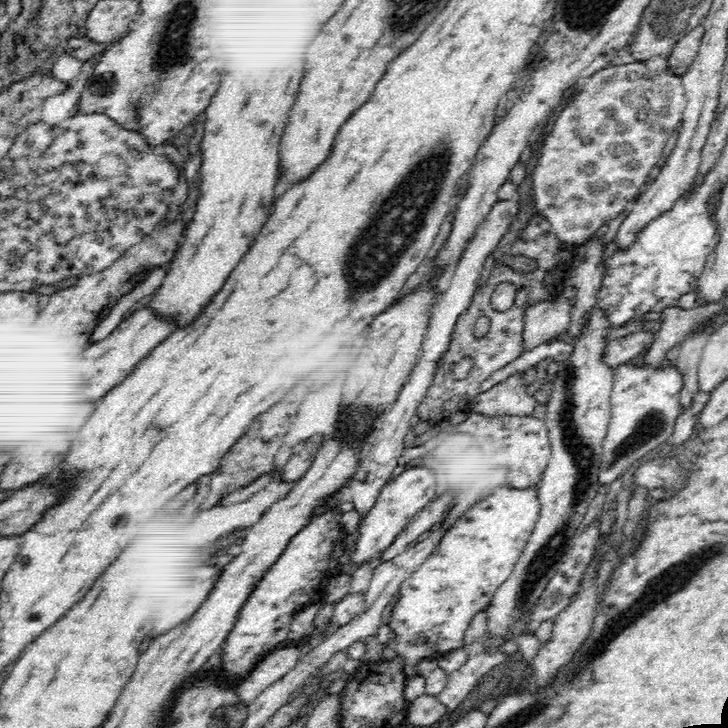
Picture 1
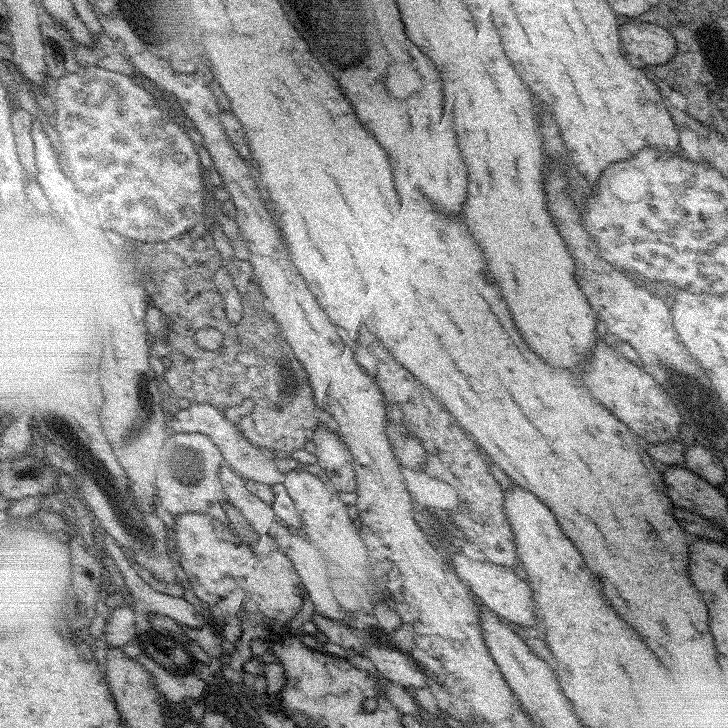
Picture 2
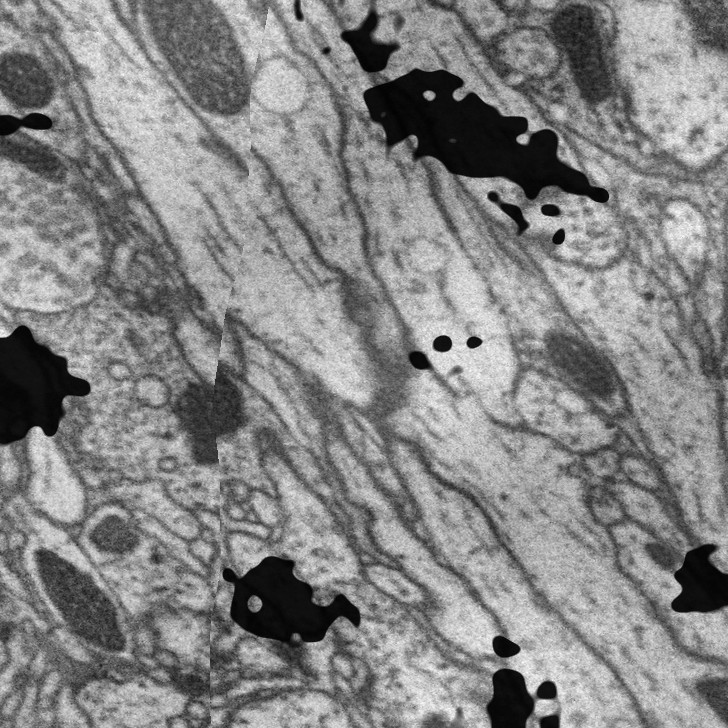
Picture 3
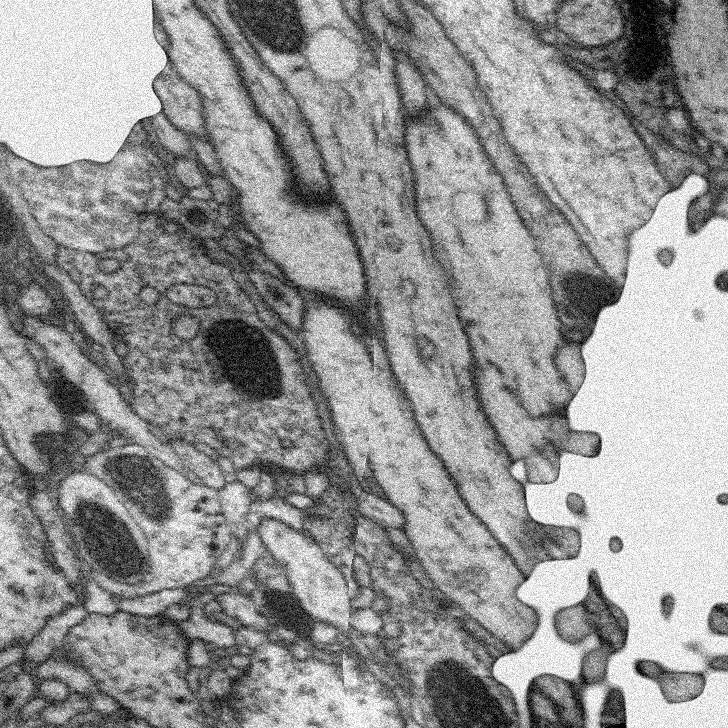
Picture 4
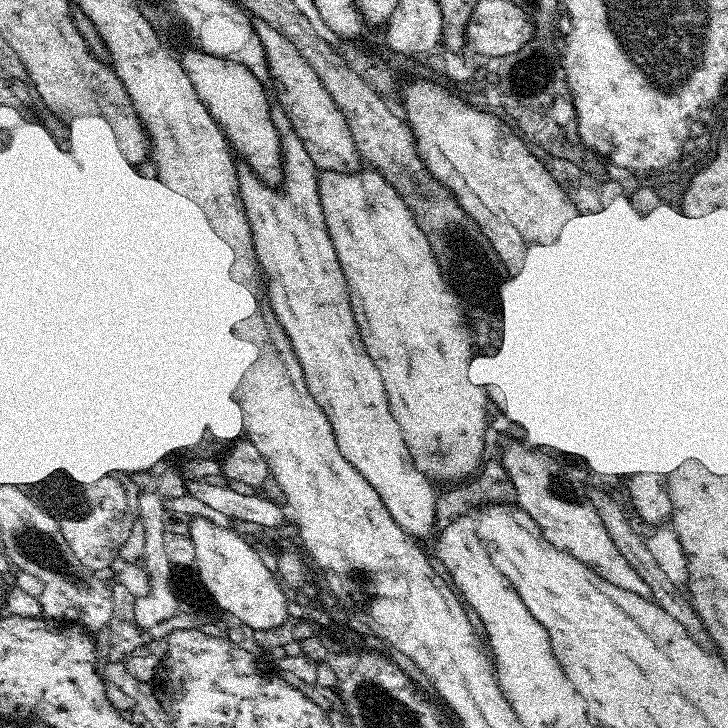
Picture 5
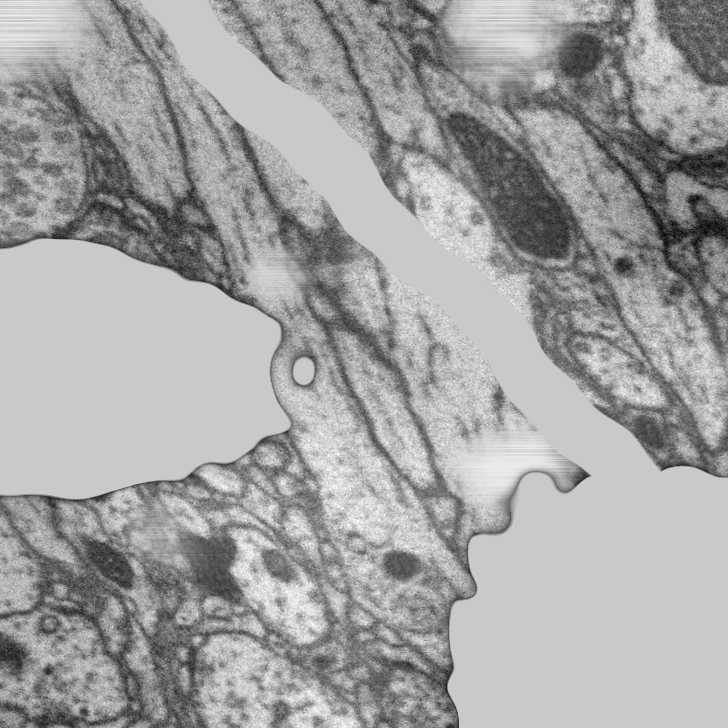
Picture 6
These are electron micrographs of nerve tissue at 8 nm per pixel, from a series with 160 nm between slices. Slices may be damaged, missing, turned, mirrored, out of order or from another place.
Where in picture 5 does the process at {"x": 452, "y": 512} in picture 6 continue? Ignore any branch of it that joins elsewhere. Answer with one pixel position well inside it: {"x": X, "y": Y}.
{"x": 496, "y": 486}

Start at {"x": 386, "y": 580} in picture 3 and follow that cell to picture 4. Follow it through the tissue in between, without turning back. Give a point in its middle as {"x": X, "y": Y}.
{"x": 382, "y": 511}

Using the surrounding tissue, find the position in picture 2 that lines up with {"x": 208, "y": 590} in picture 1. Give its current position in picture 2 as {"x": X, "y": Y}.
{"x": 516, "y": 613}

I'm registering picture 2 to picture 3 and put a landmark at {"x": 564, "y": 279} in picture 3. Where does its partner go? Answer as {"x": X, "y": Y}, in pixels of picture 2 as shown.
{"x": 647, "y": 265}

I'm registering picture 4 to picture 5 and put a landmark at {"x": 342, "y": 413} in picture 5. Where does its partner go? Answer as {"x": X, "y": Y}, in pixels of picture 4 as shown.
{"x": 414, "y": 388}

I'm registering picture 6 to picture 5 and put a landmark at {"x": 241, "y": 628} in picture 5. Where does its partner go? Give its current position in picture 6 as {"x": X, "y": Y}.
{"x": 282, "y": 634}

